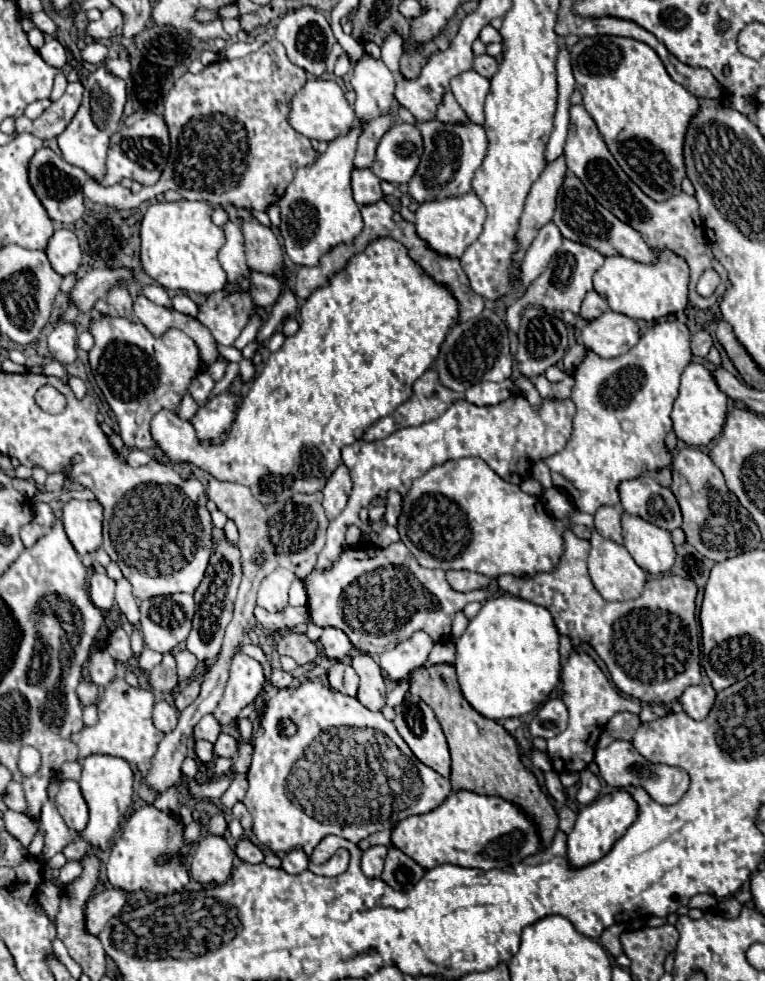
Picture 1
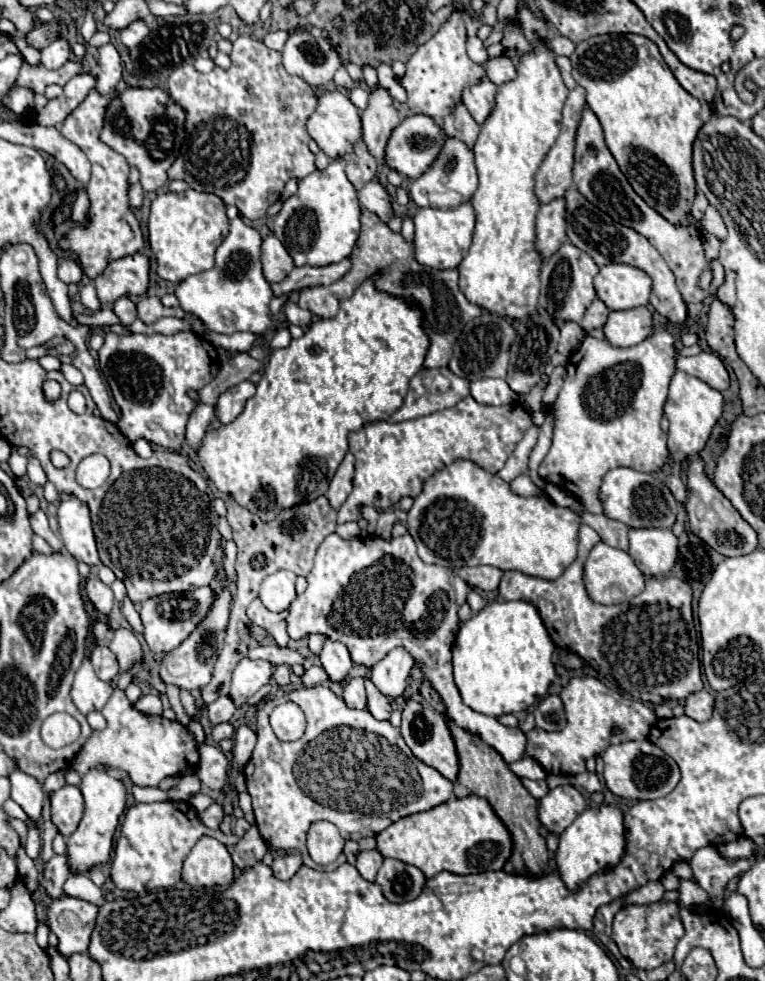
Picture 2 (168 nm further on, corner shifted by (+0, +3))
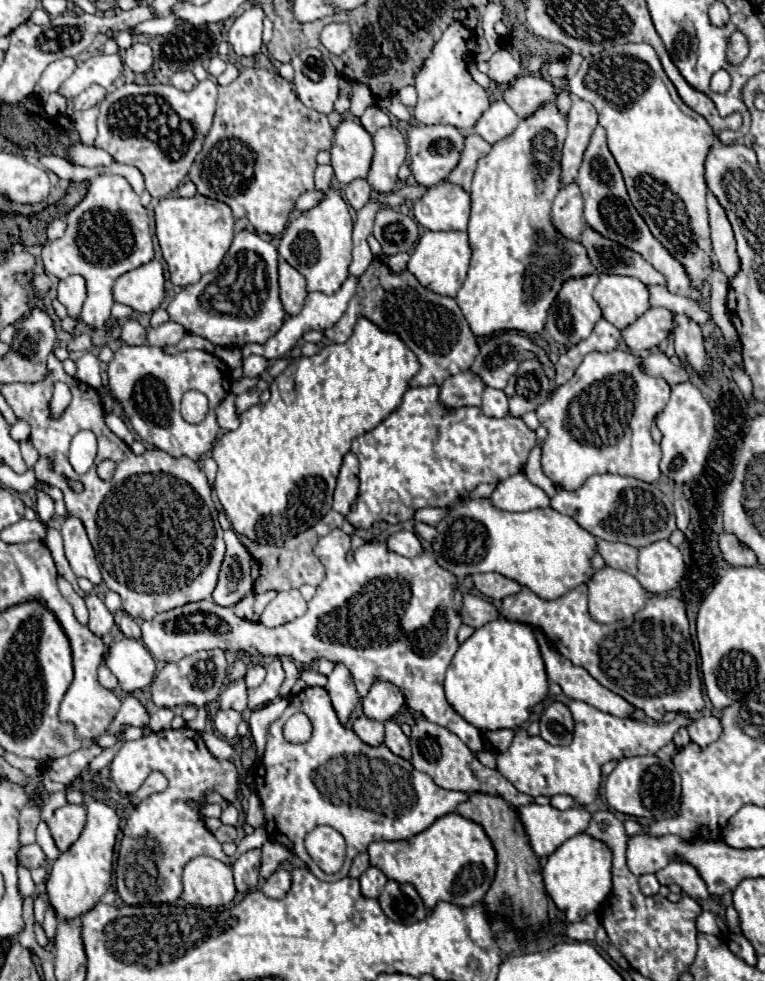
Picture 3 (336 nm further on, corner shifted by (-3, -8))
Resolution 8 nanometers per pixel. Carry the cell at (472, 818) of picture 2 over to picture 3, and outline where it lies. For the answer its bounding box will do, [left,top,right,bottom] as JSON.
[367,814,495,910]

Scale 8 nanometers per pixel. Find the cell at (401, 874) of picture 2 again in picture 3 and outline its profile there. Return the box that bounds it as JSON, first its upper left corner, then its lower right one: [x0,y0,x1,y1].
[379,880,427,924]

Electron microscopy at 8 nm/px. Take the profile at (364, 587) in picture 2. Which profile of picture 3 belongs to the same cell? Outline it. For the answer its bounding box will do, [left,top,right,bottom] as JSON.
[143,530,487,752]

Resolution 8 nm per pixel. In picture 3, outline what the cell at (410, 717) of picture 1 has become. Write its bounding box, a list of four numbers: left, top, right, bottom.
[411,718,533,806]

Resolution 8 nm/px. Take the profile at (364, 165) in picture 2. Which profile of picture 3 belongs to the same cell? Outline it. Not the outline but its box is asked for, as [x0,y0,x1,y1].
[343,180,371,210]

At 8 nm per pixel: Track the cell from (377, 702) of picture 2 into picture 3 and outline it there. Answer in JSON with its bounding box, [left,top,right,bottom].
[385,720,411,760]

